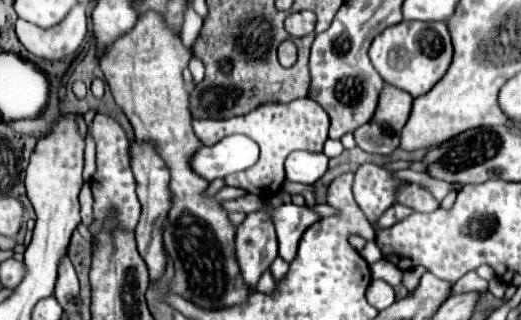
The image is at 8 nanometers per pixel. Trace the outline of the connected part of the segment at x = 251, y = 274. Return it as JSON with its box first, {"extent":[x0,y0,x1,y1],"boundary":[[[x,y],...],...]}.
{"extent":[236,212,278,288],"boundary":[[[252,212],[236,228],[236,262],[248,288],[256,288],[260,274],[278,256],[278,240],[272,218],[266,212]]]}

